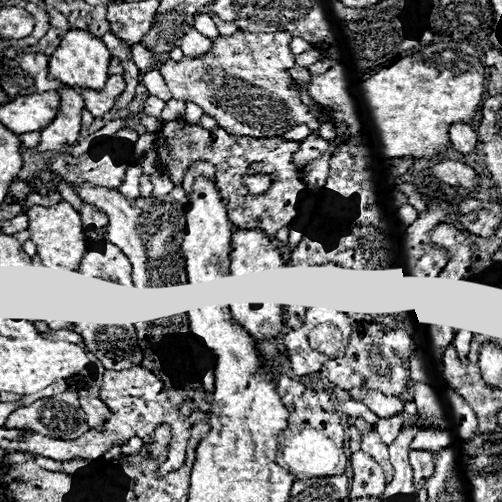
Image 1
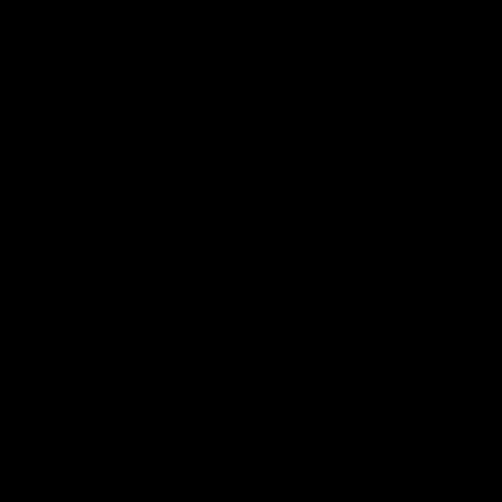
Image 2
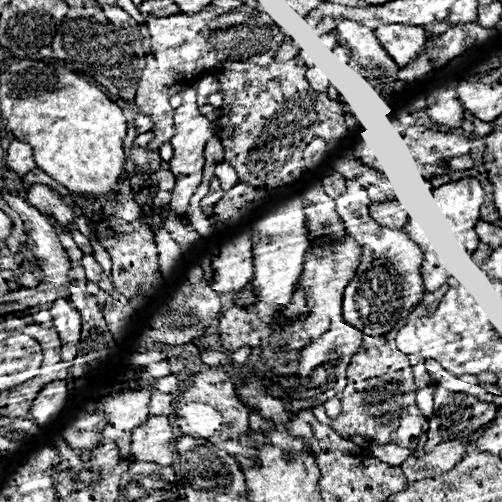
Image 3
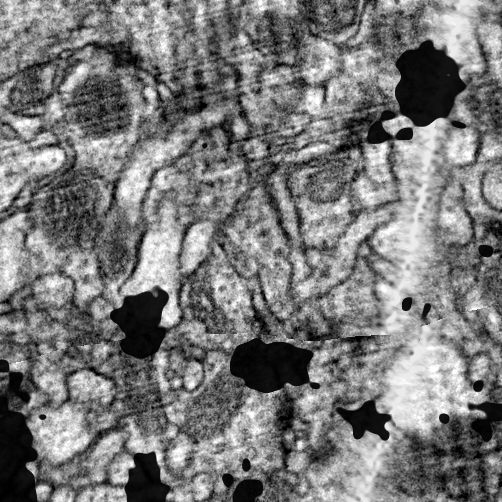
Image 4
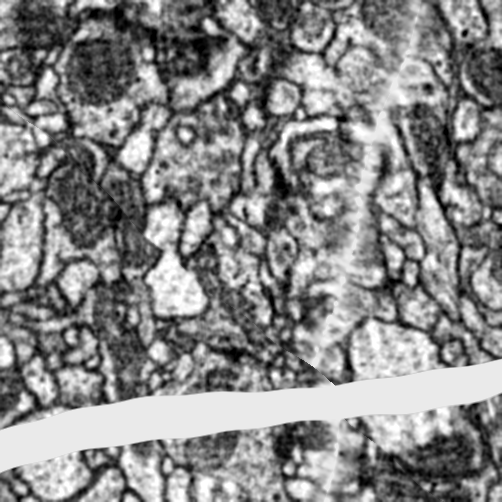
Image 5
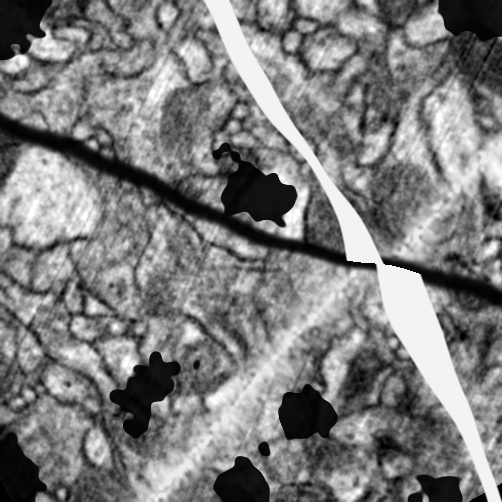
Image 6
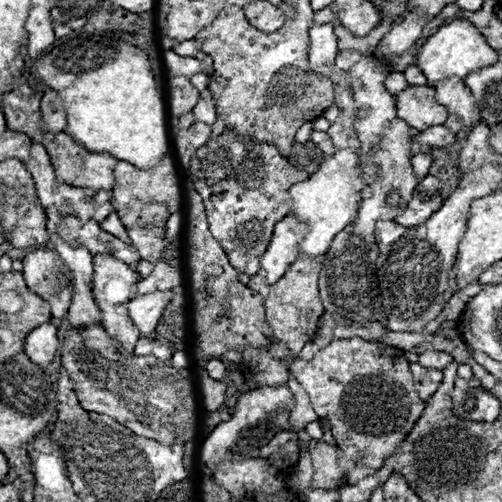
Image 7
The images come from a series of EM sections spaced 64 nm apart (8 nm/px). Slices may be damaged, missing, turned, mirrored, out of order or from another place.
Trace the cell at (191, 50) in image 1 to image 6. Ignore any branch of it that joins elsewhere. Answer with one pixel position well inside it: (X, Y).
(195, 52)

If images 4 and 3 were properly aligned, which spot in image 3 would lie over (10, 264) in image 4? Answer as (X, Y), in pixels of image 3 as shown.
(455, 212)

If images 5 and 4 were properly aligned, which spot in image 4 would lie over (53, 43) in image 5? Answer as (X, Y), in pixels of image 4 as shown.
(56, 74)

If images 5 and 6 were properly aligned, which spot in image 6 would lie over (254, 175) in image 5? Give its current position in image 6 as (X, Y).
(247, 317)

